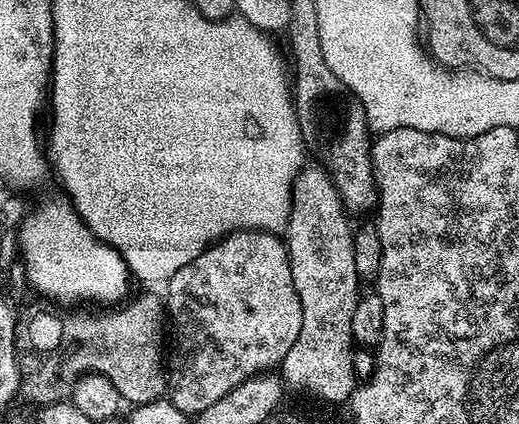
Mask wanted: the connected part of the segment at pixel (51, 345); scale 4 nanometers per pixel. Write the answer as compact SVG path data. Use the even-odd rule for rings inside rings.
M151 292L134 296L110 310L59 310L63 312L54 316L49 309L43 308L28 316L20 315L17 320L18 397L39 408L64 403L74 395L76 382L80 377L98 375L110 378L116 395L120 399L125 398L130 405L138 406L160 399L166 393L168 385L165 304Z

